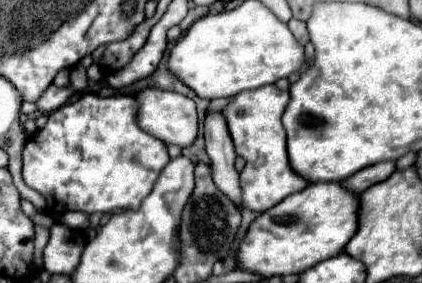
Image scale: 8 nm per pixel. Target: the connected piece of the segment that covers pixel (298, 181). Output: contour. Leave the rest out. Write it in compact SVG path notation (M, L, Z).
M274 85L258 87L254 91L238 93L228 107L224 107L224 117L236 147L236 155L246 159L246 167L240 173L242 187L242 207L250 211L268 211L280 203L290 193L306 189L308 179L292 171L288 153L286 153L286 131L282 127L282 113L288 107L288 91L280 91Z

